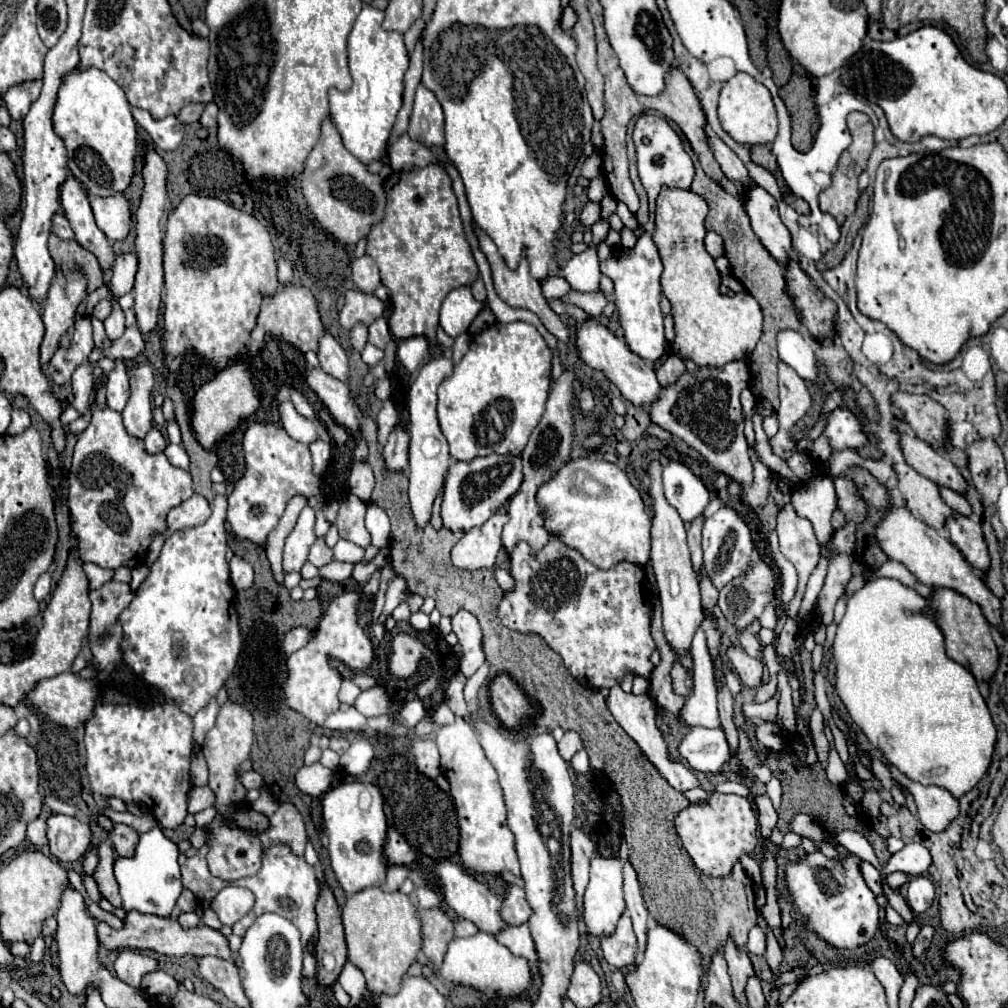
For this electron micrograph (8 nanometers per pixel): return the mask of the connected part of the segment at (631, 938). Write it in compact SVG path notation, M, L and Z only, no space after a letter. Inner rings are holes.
M628 911L620 917L616 933L602 939L602 951L606 961L618 969L634 965L636 953L638 953L638 941L636 941Z

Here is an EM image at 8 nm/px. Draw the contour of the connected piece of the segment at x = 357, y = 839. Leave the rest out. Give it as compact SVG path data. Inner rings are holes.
M342 783L324 795L322 817L330 839L330 861L336 879L346 893L358 893L366 887L382 885L386 881L388 861L384 857L384 845L388 823L382 805L382 793L372 783Z

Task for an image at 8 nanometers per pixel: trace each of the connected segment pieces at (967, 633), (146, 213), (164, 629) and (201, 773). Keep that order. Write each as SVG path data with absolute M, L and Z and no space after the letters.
M936 589L934 599L932 599L932 609L936 611L938 625L946 637L946 655L954 659L956 663L960 663L962 667L966 667L976 677L976 681L988 683L992 675L996 673L1000 659L998 659L994 639L990 635L990 625L980 605L972 603L970 599L966 599L964 595L952 589Z
M148 149L146 153L146 165L142 169L144 177L144 193L142 203L136 211L136 255L138 255L138 273L136 273L136 285L134 285L134 313L138 321L138 329L144 339L150 337L150 333L158 327L160 321L160 297L164 287L164 275L162 275L162 223L164 223L164 207L166 207L166 165L162 157Z
M216 495L210 519L194 529L176 531L162 547L158 561L152 563L150 575L138 587L134 601L122 611L120 623L124 627L122 657L124 661L150 685L164 691L164 695L180 705L184 713L194 717L218 693L228 675L234 671L242 635L238 627L234 589L230 585L230 569L226 561L226 509L228 497Z
M194 753L190 773L192 773L192 783L194 785L206 785L208 783L208 765L206 765L202 753Z

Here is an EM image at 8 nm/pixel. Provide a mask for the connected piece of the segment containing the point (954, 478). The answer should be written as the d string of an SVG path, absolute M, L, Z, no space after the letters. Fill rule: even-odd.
M902 431L902 451L906 461L924 477L934 481L938 487L948 487L960 495L966 495L968 483L958 471L958 467L944 459L938 451L934 451L928 443L920 441L918 437L910 437Z

